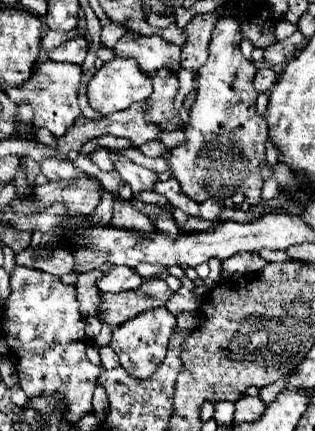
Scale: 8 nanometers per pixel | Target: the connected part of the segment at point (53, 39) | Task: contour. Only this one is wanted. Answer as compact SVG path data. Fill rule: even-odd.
M75 27L75 29L67 31L67 33L61 33L61 31L53 31L53 29L49 29L49 31L45 33L45 37L41 39L39 63L47 61L47 51L51 51L53 47L59 47L63 41L69 41L69 39L73 39L73 37L77 37L77 35L79 35L79 27Z

